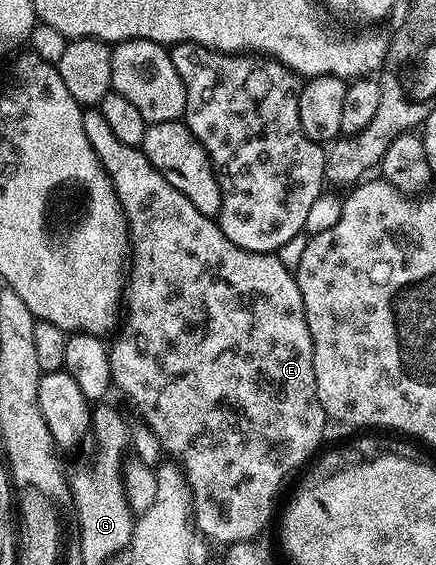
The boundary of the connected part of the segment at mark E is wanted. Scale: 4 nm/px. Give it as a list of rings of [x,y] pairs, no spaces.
[[[88,107],[84,109],[82,115],[82,128],[86,131],[86,139],[90,139],[90,147],[94,147],[94,155],[98,155],[98,159],[102,163],[102,167],[108,172],[108,177],[112,180],[112,186],[116,189],[116,194],[120,199],[120,205],[124,208],[125,216],[128,219],[130,228],[130,239],[134,244],[134,254],[130,265],[130,282],[127,284],[126,295],[126,318],[122,325],[125,329],[122,337],[114,344],[111,344],[108,358],[110,359],[110,371],[112,372],[112,384],[118,390],[121,389],[126,396],[132,400],[137,411],[140,412],[139,420],[143,424],[148,425],[154,431],[154,435],[159,439],[161,446],[165,450],[168,449],[174,453],[176,458],[182,464],[182,471],[188,479],[189,488],[192,490],[192,501],[194,508],[194,525],[197,530],[200,529],[212,541],[217,541],[220,547],[227,547],[238,543],[239,541],[251,541],[261,536],[260,532],[268,525],[268,520],[272,517],[272,508],[275,507],[276,492],[280,489],[280,484],[295,471],[299,465],[304,465],[312,457],[312,452],[323,442],[322,427],[326,423],[328,416],[324,414],[322,403],[318,399],[318,387],[314,383],[314,343],[310,339],[310,327],[306,323],[306,311],[302,303],[302,291],[298,291],[298,283],[296,282],[293,270],[288,269],[281,263],[276,253],[247,253],[242,247],[238,247],[234,243],[230,243],[230,239],[226,239],[226,235],[222,235],[219,224],[213,218],[202,215],[202,211],[198,211],[198,207],[194,207],[194,203],[190,203],[190,199],[186,199],[186,195],[182,195],[182,191],[178,191],[174,187],[170,187],[170,183],[166,183],[166,179],[158,170],[150,163],[150,159],[146,159],[143,148],[127,145],[122,143],[114,135],[114,131],[110,131],[110,123],[106,123],[106,119],[100,113],[99,108]]]

